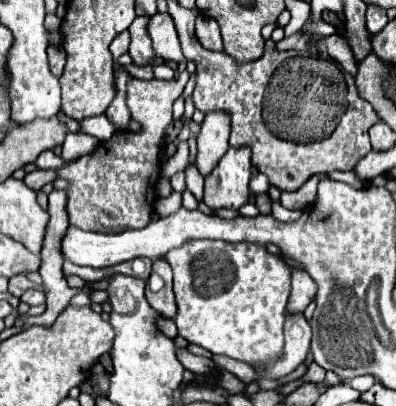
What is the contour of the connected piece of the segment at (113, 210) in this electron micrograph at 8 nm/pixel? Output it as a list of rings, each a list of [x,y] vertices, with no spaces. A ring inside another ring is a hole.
[[[187,70],[173,80],[137,80],[127,82],[127,106],[131,118],[141,124],[141,132],[115,132],[109,140],[101,142],[93,154],[81,156],[73,162],[63,162],[63,158],[53,152],[43,152],[35,164],[41,170],[53,168],[59,178],[69,180],[69,200],[67,212],[69,222],[77,228],[103,234],[119,234],[123,230],[137,230],[151,222],[155,194],[155,182],[159,178],[159,152],[163,146],[163,132],[173,122],[171,106],[181,96],[190,78]]]

